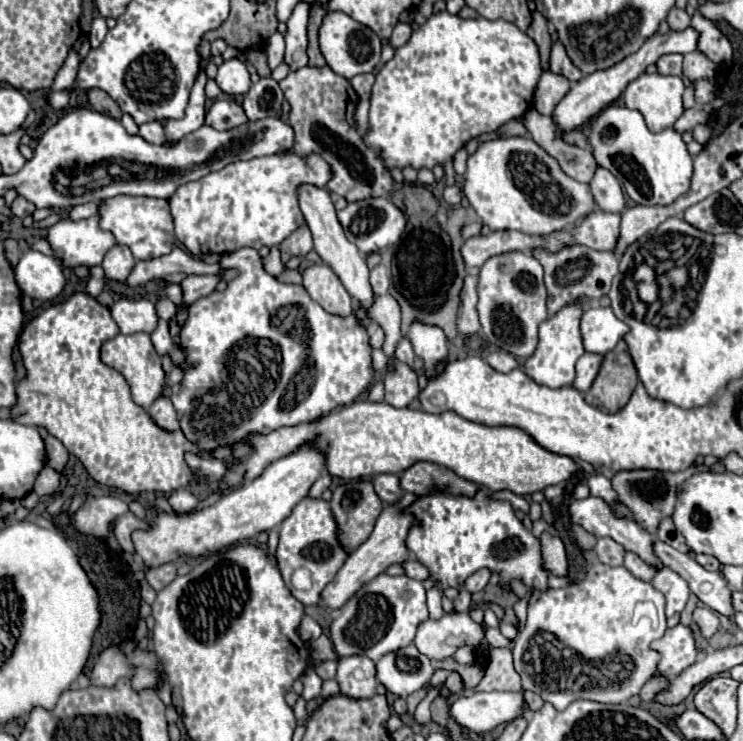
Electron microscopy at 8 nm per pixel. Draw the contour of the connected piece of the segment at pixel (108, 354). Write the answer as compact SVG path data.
M136 332L130 336L118 334L118 336L114 336L102 344L100 358L104 364L118 370L126 378L126 382L130 384L130 390L132 390L132 398L138 406L148 408L162 394L164 370L160 364L160 356L154 352L154 346L152 346L148 334L144 334L144 332Z

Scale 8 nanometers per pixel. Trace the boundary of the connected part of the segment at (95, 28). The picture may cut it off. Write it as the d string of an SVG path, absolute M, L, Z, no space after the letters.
M100 16L92 22L92 30L90 30L90 46L92 48L98 48L102 44L102 40L106 38L108 34L108 28L106 28L106 20Z

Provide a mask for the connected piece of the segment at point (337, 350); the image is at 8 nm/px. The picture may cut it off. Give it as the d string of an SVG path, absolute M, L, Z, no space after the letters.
M242 248L236 250L232 254L222 256L222 266L234 266L238 270L238 276L234 280L228 282L224 292L214 292L206 298L200 298L198 302L194 302L188 308L188 320L184 324L184 328L180 330L180 342L182 346L188 350L188 362L192 364L192 370L184 372L184 380L176 386L172 386L172 402L174 408L178 410L178 418L180 418L180 426L182 432L186 434L186 438L190 438L192 442L198 442L198 446L202 446L202 450L212 450L218 446L232 446L234 448L234 456L236 458L246 458L246 454L250 454L250 446L244 442L246 434L258 432L258 434L268 434L280 426L292 426L298 422L306 422L306 420L314 420L318 416L324 416L328 412L332 412L336 406L344 404L352 404L356 398L360 398L372 384L374 378L374 368L372 368L372 346L370 346L370 334L368 330L358 322L358 316L352 312L350 316L336 316L336 314L328 314L318 302L314 302L304 286L294 286L294 284L282 284L278 282L274 276L270 276L264 268L262 268L262 258L258 256L258 250L252 248Z

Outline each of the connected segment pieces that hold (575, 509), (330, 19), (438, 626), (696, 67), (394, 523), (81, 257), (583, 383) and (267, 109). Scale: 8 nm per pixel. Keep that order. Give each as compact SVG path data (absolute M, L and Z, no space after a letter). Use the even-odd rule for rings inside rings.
M590 496L586 500L574 500L570 502L568 510L572 516L572 524L584 526L590 534L598 538L602 536L612 538L618 544L622 544L626 550L638 554L644 562L662 568L662 564L658 562L658 558L654 558L652 552L652 542L654 542L652 534L646 532L636 522L626 522L626 518L614 516L610 506L606 506L602 498Z
M328 12L322 26L320 26L320 50L328 62L328 66L344 76L344 78L354 78L358 74L368 74L374 72L374 68L380 64L380 52L382 52L382 42L372 32L368 26L356 22L354 18L342 14L342 12Z
M444 614L440 620L420 622L414 638L418 652L430 660L444 660L454 654L456 648L468 644L478 646L484 640L482 624L476 624L470 614Z
M694 50L684 56L684 76L688 80L700 80L700 78L714 78L716 64L710 62L702 52Z
M386 506L378 520L376 520L376 526L372 530L372 534L368 536L366 542L362 542L354 552L348 554L344 566L338 570L338 574L334 576L334 580L322 590L322 600L320 600L320 606L328 608L328 610L338 610L346 604L346 600L356 592L360 590L366 582L370 582L370 578L376 578L378 574L382 574L388 566L392 564L400 564L404 562L410 552L404 544L406 540L406 534L408 534L408 528L414 524L414 518L406 512L402 512L398 506Z
M94 216L94 218L86 218L82 222L70 222L68 218L56 222L54 226L50 226L48 230L48 242L52 246L52 250L56 252L56 256L62 258L62 264L68 266L68 268L74 268L74 266L96 266L102 262L106 250L110 250L114 244L116 244L116 238L102 230L100 228L100 218Z
M586 352L578 360L578 364L576 364L576 380L574 380L574 388L578 392L586 392L592 386L594 378L598 374L600 362L602 362L602 356L600 354L590 354L590 352Z
M260 78L246 92L242 108L248 120L262 120L268 116L280 116L284 104L284 92L274 78Z

